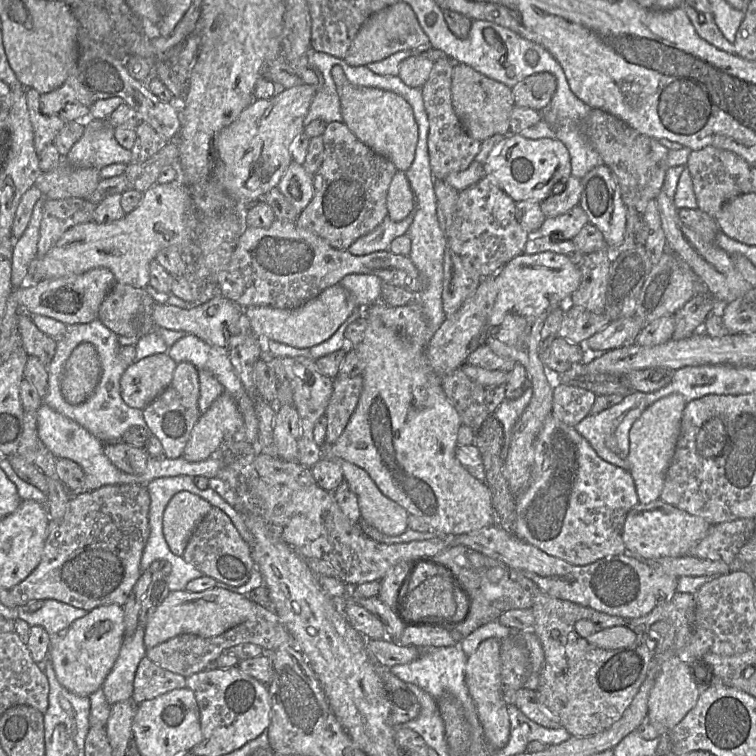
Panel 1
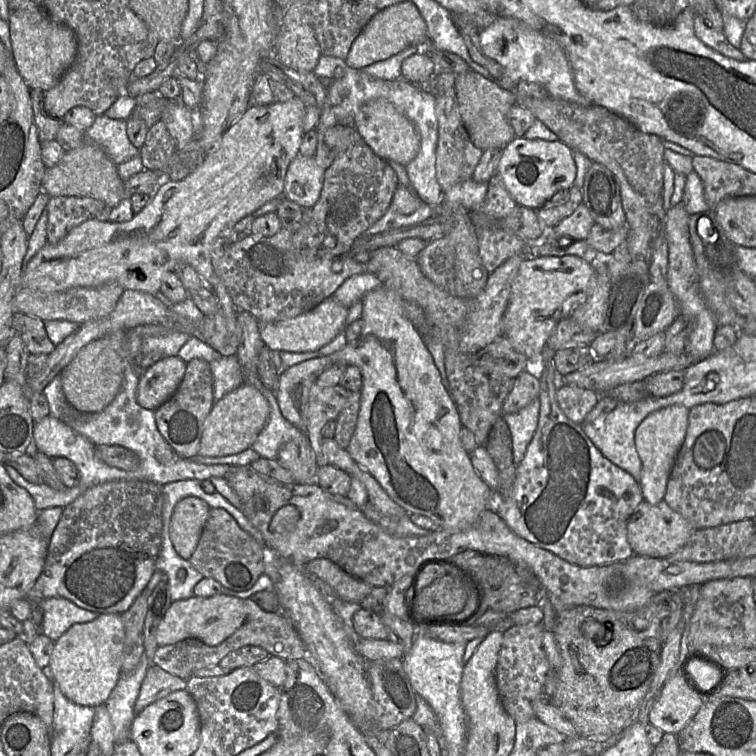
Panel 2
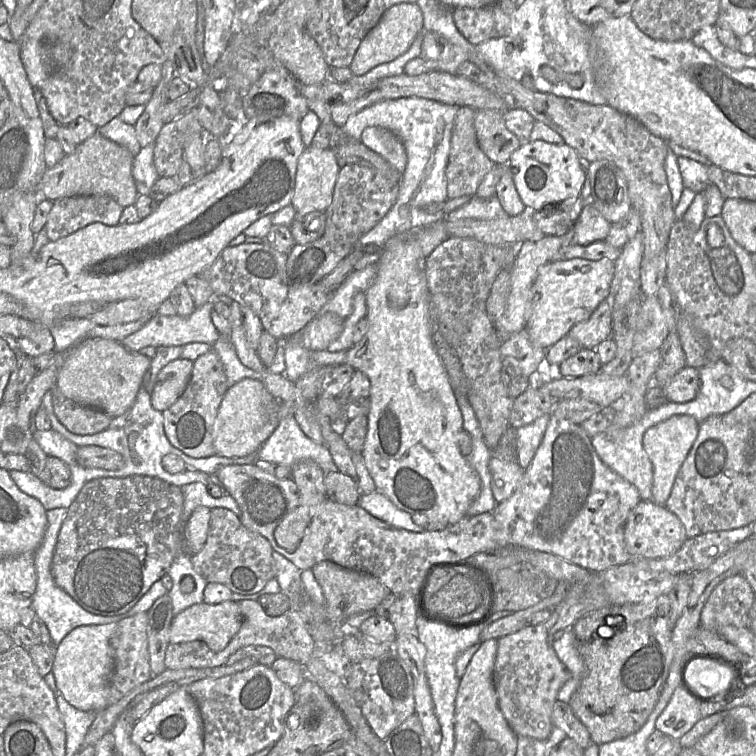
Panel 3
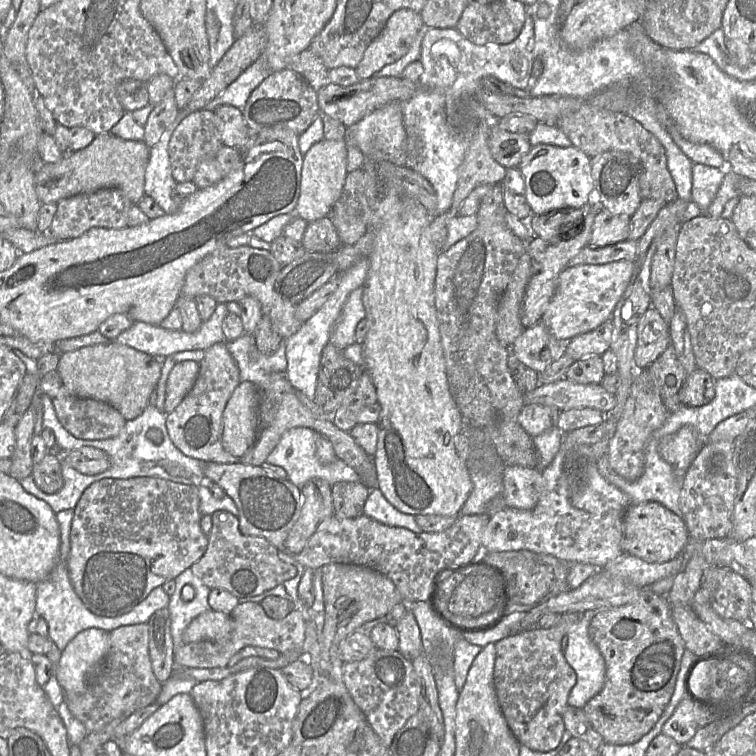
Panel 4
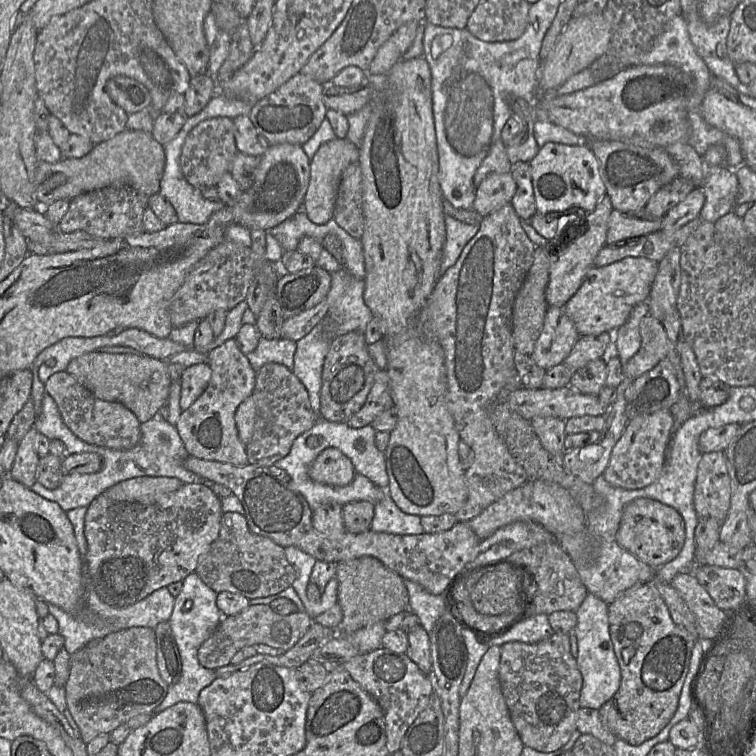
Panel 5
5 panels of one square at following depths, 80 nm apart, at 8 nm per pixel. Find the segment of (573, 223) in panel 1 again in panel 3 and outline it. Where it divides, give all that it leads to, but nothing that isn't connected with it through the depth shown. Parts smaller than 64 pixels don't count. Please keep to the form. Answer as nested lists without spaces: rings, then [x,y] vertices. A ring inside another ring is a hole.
[[[589,200],[585,201],[582,212],[571,228],[572,244],[589,245],[597,241],[605,241],[612,224],[597,210]]]

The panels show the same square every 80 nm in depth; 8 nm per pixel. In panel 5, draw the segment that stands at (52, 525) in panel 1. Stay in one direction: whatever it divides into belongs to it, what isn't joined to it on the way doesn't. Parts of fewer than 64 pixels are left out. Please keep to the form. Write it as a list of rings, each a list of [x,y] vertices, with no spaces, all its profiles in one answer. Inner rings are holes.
[[[186,483],[152,504],[113,501],[104,494],[99,495],[87,507],[84,520],[87,542],[87,554],[83,561],[85,591],[95,593],[101,602],[110,607],[124,608],[162,587],[182,582],[195,572],[198,562],[218,538],[222,515],[221,499],[202,484]]]

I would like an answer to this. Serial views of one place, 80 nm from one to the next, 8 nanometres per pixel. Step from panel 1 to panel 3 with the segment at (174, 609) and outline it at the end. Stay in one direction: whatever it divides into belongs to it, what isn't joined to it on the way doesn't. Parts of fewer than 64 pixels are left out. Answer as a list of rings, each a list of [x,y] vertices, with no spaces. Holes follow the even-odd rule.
[[[229,600],[219,604],[205,602],[195,604],[173,617],[169,630],[169,642],[170,644],[178,644],[198,640],[206,643],[212,651],[220,652],[239,631],[242,621],[242,615],[236,601]]]

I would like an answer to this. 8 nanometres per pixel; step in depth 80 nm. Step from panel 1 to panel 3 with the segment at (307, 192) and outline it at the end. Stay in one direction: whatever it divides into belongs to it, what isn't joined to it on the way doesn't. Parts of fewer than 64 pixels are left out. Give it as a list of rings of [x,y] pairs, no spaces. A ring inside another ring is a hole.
[[[306,148],[298,159],[292,205],[299,214],[325,212],[332,202],[340,166],[333,149]]]

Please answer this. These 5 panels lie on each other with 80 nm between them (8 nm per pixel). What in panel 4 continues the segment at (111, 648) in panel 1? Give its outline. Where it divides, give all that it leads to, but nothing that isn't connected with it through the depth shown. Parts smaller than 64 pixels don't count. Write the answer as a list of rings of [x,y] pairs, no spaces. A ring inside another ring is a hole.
[[[89,628],[86,630],[81,631],[80,633],[78,633],[66,646],[66,648],[62,651],[62,655],[59,661],[59,664],[55,670],[55,676],[64,692],[64,700],[65,700],[65,695],[69,695],[69,694],[83,694],[86,691],[86,688],[92,683],[93,679],[95,679],[95,677],[98,675],[98,673],[100,672],[101,666],[103,664],[103,661],[106,657],[106,654],[108,653],[108,648],[109,648],[109,633],[102,630],[102,629],[98,629],[98,628]]]

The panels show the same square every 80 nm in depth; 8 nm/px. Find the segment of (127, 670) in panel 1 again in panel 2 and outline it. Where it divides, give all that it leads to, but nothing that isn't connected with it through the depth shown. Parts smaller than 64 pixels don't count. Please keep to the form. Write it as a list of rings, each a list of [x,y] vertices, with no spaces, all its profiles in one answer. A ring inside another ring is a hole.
[[[145,655],[142,656],[138,666],[130,673],[123,673],[120,675],[114,689],[110,696],[104,703],[110,713],[110,719],[113,726],[114,743],[122,743],[130,738],[130,730],[133,720],[135,718],[134,705],[137,700],[141,683],[145,677],[146,671],[149,667],[148,659]]]

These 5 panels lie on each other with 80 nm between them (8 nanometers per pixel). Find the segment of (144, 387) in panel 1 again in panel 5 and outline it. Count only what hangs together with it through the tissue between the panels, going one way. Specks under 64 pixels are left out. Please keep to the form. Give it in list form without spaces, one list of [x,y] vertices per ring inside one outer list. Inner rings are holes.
[[[207,363],[186,367],[181,376],[180,408],[190,407],[205,391],[211,379],[211,369]]]

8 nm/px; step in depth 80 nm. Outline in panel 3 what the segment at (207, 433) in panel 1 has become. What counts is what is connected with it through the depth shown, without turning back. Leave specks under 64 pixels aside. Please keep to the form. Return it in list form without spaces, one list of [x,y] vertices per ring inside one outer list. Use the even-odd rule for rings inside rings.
[[[243,379],[228,389],[218,410],[213,429],[213,446],[216,455],[238,458],[257,454],[257,450],[272,434],[279,422],[278,402],[255,379]]]

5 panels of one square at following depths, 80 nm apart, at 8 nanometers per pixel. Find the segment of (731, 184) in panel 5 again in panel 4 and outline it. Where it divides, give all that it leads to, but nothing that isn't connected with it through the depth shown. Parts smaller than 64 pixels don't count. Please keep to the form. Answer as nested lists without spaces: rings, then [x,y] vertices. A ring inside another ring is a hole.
[[[693,164],[691,199],[697,203],[702,213],[706,212],[713,202],[726,172],[725,169]]]

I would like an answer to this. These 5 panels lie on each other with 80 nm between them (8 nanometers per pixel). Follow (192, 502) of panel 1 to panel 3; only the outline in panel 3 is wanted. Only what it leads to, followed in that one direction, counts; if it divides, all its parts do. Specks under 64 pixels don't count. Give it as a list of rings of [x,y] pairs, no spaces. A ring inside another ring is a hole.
[[[198,506],[183,525],[184,553],[190,558],[201,551],[207,539],[211,509]]]

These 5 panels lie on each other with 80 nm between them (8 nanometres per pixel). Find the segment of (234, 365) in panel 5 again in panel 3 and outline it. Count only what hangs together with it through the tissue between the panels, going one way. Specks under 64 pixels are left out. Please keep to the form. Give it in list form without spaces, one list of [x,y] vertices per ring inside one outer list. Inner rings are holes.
[[[214,349],[194,361],[185,391],[171,407],[162,412],[164,432],[173,447],[192,458],[216,455],[213,429],[219,406],[228,389],[224,366]]]

